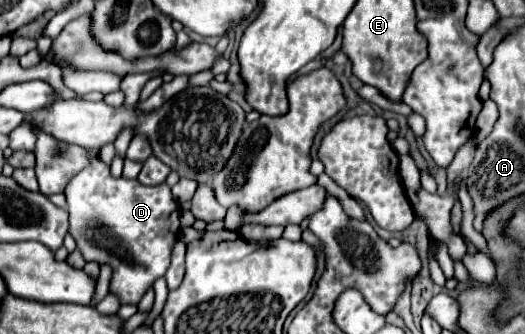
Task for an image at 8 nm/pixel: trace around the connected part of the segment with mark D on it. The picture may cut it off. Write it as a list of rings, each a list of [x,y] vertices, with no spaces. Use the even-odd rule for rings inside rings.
[[[91,159],[91,167],[83,169],[65,187],[67,211],[69,211],[69,233],[75,237],[77,247],[83,251],[85,261],[109,263],[113,267],[111,291],[119,295],[121,303],[139,303],[143,293],[153,285],[155,279],[163,277],[169,269],[171,247],[179,233],[179,205],[171,201],[171,189],[163,185],[147,187],[137,179],[113,179],[109,167],[101,159]]]

